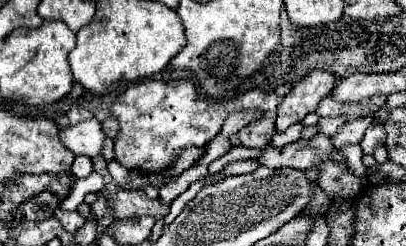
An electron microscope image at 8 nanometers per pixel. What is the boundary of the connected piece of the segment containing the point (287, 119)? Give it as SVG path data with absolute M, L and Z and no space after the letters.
M314 71L308 73L278 105L278 117L276 117L276 129L282 133L290 125L300 123L308 113L316 111L318 103L330 95L334 87L336 77L326 71Z

